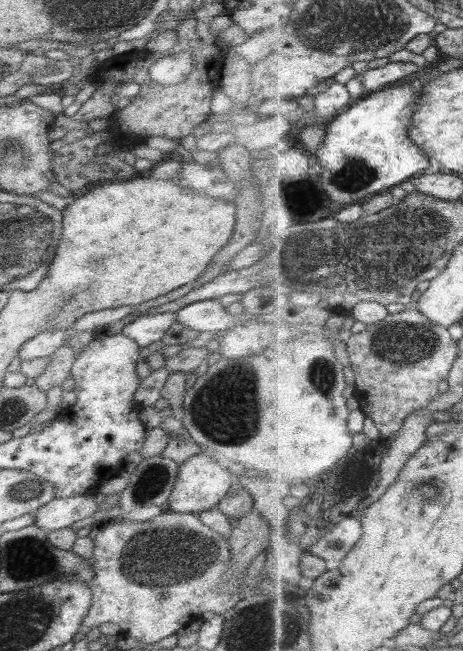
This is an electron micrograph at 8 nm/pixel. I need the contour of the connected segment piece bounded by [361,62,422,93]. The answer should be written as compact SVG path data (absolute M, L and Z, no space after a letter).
M394 62L389 63L385 67L378 67L376 69L369 69L361 77L366 93L375 93L391 86L393 82L404 80L412 74L418 74L418 70L422 67L419 64Z

